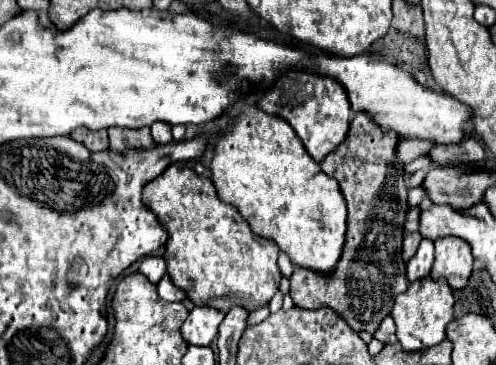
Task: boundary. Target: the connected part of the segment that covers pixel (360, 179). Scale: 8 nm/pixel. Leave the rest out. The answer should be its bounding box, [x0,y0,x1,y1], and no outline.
[290,114,408,332]

